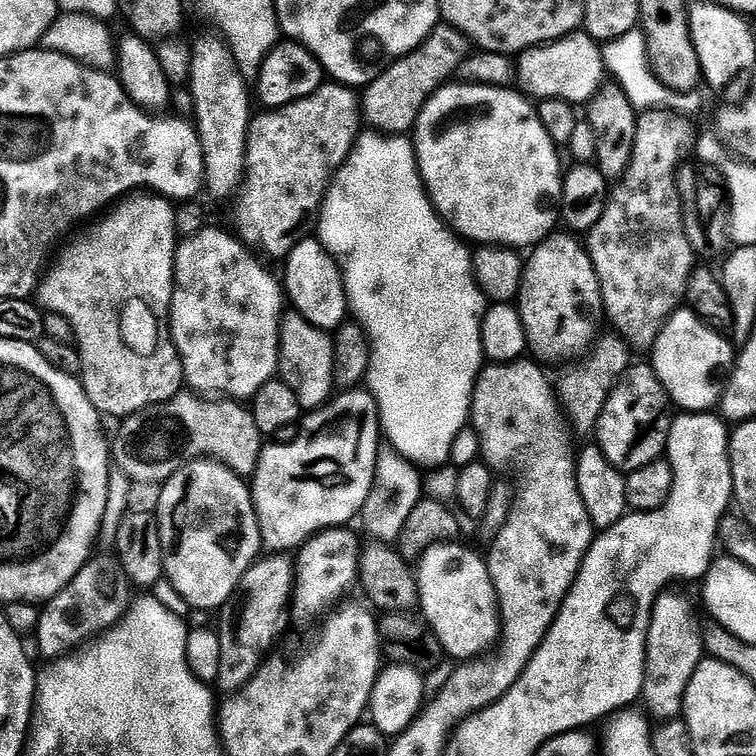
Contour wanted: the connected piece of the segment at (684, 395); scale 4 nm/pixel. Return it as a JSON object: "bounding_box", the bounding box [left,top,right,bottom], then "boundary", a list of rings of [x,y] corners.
{"bounding_box":[650,306,734,413],"boundary":[[[681,306],[660,325],[660,333],[650,349],[650,363],[657,378],[668,391],[668,399],[685,413],[711,413],[720,403],[726,381],[734,367],[734,348],[727,335],[715,332],[694,315],[691,308]]]}

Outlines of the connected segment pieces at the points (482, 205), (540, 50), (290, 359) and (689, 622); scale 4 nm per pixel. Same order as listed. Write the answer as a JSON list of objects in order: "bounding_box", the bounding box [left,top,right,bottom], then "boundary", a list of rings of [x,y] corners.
[{"bounding_box":[414,82,564,250],"boundary":[[[448,82],[424,103],[414,129],[416,166],[440,219],[457,237],[480,246],[528,250],[557,231],[564,176],[558,146],[546,134],[531,99],[512,88]]]},{"bounding_box":[516,30,608,106],"boundary":[[[583,30],[521,53],[516,65],[519,85],[524,86],[523,91],[529,97],[537,101],[560,100],[571,106],[591,103],[604,86],[608,74],[601,45]]]},{"bounding_box":[279,310,337,410],"boundary":[[[295,310],[289,311],[280,325],[279,375],[284,383],[290,386],[290,390],[294,390],[301,409],[320,410],[333,399],[334,391],[332,392],[332,388],[335,389],[337,383],[334,378],[334,346],[332,341],[333,337],[329,333],[323,332],[321,328],[314,327],[305,316],[301,316]]]},{"bounding_box":[641,589,706,720],"boundary":[[[665,589],[656,597],[647,632],[647,656],[644,659],[641,699],[648,706],[647,711],[660,720],[675,719],[683,711],[686,686],[706,652],[691,602],[673,590]]]}]

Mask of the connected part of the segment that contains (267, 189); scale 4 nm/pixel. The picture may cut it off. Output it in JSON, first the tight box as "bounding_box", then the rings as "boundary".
{"bounding_box":[232,82,362,262],"boundary":[[[325,82],[321,84],[318,90],[314,90],[314,94],[310,94],[306,98],[302,98],[293,104],[288,104],[284,108],[261,111],[261,116],[259,113],[259,115],[253,119],[251,126],[248,127],[248,153],[244,158],[243,179],[234,196],[234,198],[236,198],[236,205],[232,208],[232,224],[236,227],[236,229],[234,229],[235,235],[239,237],[249,249],[255,250],[257,253],[265,252],[266,255],[273,256],[277,262],[280,262],[292,253],[294,246],[298,246],[300,240],[309,239],[309,237],[313,235],[320,218],[320,210],[324,207],[324,199],[328,193],[328,188],[332,185],[332,180],[336,177],[336,172],[348,160],[348,156],[352,152],[352,145],[355,144],[358,139],[356,127],[361,127],[362,124],[361,110],[361,103],[358,101],[357,93],[353,91],[353,89],[345,88],[344,85],[335,82]]]}

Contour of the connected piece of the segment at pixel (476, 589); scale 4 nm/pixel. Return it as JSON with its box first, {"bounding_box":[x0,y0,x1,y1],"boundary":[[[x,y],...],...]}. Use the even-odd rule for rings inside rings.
{"bounding_box":[414,543,500,662],"boundary":[[[460,543],[430,546],[418,557],[414,568],[422,619],[436,635],[441,649],[447,655],[449,652],[456,662],[471,660],[486,652],[500,632],[500,605],[496,603],[488,561],[481,553],[479,556],[474,549]]]}

